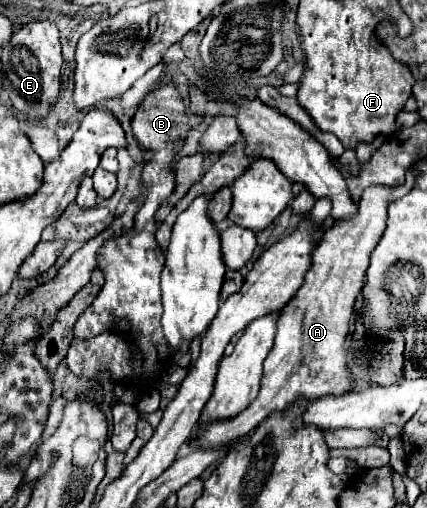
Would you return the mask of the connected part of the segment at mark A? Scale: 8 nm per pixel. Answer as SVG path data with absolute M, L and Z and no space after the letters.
M370 186L358 202L358 214L348 220L338 220L324 234L312 254L312 266L306 272L304 284L278 316L278 334L274 346L264 360L262 386L256 400L232 420L210 424L198 436L200 448L218 448L230 440L250 434L272 412L284 410L296 398L314 400L326 394L342 396L354 390L354 374L346 362L346 340L350 334L350 318L354 316L354 300L366 282L370 254L380 242L386 228L388 194L392 188Z

